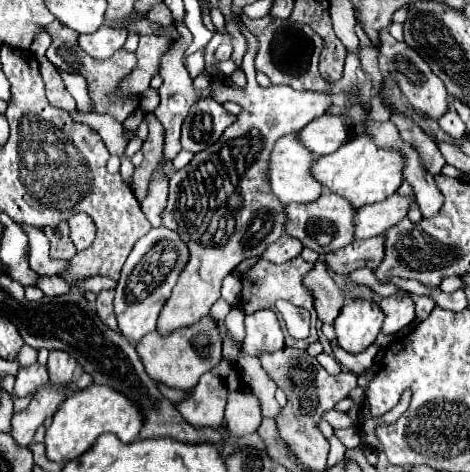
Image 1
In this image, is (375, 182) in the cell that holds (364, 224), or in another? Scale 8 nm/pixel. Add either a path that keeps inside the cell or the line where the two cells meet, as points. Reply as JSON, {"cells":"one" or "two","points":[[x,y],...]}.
{"cells":"two","points":[[356,210],[363,208],[363,205],[375,204],[384,201],[385,199],[387,199],[387,197],[391,197],[392,194],[395,194],[397,192]]}

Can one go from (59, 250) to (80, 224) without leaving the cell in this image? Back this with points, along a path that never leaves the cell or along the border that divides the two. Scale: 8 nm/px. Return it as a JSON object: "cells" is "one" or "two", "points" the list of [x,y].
{"cells":"two","points":[[68,222],[69,235],[71,236],[72,244],[76,247],[76,251]]}

